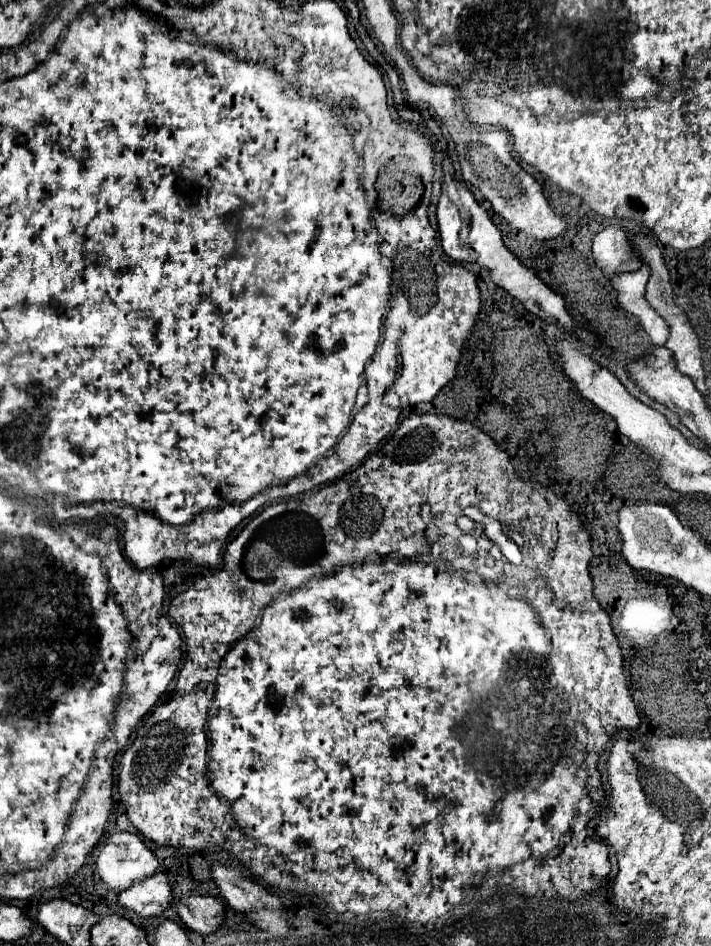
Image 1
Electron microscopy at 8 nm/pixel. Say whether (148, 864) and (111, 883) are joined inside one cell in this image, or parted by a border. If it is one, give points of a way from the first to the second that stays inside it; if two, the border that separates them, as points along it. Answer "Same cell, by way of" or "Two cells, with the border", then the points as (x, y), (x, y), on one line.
Same cell, by way of (130, 868)

